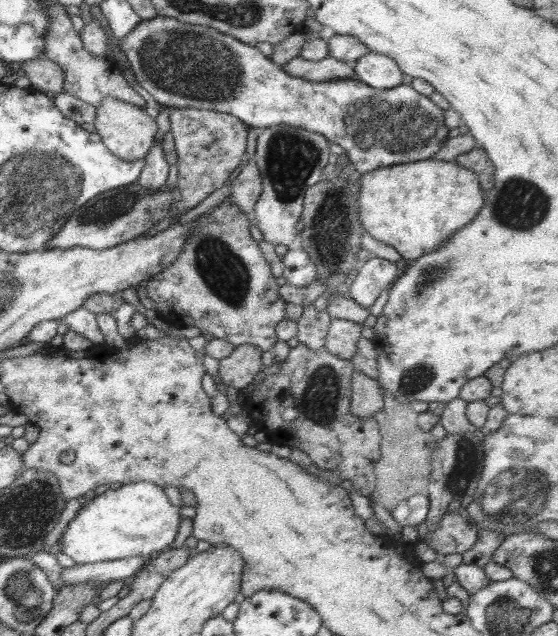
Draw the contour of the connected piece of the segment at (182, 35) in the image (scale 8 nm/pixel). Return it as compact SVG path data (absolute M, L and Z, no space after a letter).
M158 16L141 19L140 24L126 38L118 38L119 46L127 56L136 82L154 97L163 108L194 108L230 114L248 128L268 128L287 125L316 132L344 148L350 163L358 174L433 158L449 138L443 111L428 97L410 85L396 88L372 88L354 79L311 82L289 76L280 65L251 45L228 36L215 28L188 24L175 18Z

